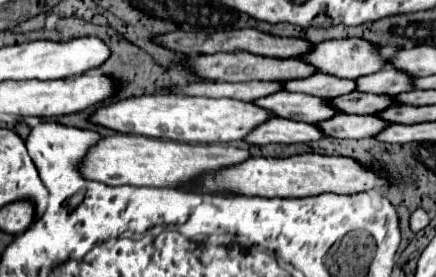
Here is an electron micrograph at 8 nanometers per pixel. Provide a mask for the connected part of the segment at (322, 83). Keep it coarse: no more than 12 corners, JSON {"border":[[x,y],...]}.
{"border":[[309,75],[281,83],[285,91],[333,99],[355,91],[355,81]]}

